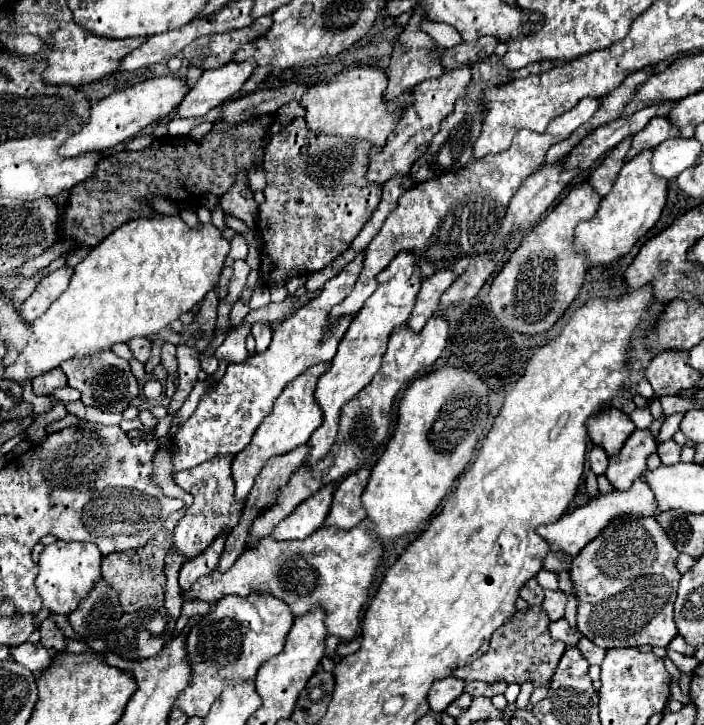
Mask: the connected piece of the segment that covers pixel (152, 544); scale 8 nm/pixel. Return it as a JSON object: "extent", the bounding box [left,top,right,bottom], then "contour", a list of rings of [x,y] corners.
{"extent":[102,509,184,613],"contour":[[[184,509],[174,511],[164,527],[140,549],[130,549],[124,553],[112,553],[102,559],[102,577],[106,583],[118,593],[120,605],[124,613],[134,613],[142,607],[160,607],[164,601],[164,587],[166,587],[166,575],[164,575],[164,557],[168,553],[168,545],[172,539],[172,531],[176,523],[184,517]]]}

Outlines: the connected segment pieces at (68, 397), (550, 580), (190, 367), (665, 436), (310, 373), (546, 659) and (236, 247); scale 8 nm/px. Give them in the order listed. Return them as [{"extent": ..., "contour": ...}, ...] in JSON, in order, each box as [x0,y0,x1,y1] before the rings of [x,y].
[{"extent":[54,387,80,403],"contour":[[[60,387],[54,391],[54,397],[62,403],[70,403],[70,401],[78,401],[80,399],[80,391],[72,389],[72,387]]]},{"extent":[536,571,558,591],"contour":[[[540,571],[536,575],[536,581],[544,587],[544,589],[552,589],[552,591],[558,591],[558,573],[552,573],[552,571]]]},{"extent":[168,343,200,413],"contour":[[[180,343],[176,359],[178,359],[178,387],[168,405],[170,413],[176,413],[182,407],[182,403],[186,401],[186,397],[192,391],[192,387],[198,379],[198,373],[200,373],[200,351],[198,349]]]},{"extent":[658,413,683,443],"contour":[[[675,413],[666,418],[660,429],[658,443],[662,443],[673,438],[674,434],[679,430],[679,425],[683,415],[683,413]]]},{"extent":[232,363,330,501],"contour":[[[320,363],[320,365],[314,365],[308,371],[304,371],[304,375],[298,375],[282,391],[280,399],[276,399],[272,415],[268,415],[268,419],[264,419],[264,423],[260,423],[260,427],[256,429],[256,435],[252,437],[252,443],[244,451],[240,451],[240,455],[234,457],[234,461],[232,461],[232,477],[234,477],[234,483],[236,483],[236,491],[234,491],[236,501],[246,501],[246,497],[248,497],[248,493],[250,493],[250,489],[254,485],[254,479],[258,477],[258,473],[264,469],[264,465],[272,457],[290,453],[298,445],[308,443],[310,435],[320,427],[322,411],[316,405],[314,389],[316,389],[318,377],[324,371],[328,371],[328,367],[330,367],[330,363]]]},{"extent":[452,607,566,687],"contour":[[[530,607],[526,613],[516,613],[504,627],[500,627],[492,639],[490,649],[480,655],[470,665],[458,667],[452,675],[464,681],[484,681],[494,683],[498,679],[506,679],[506,683],[532,683],[534,687],[544,687],[550,683],[556,665],[566,649],[566,643],[560,643],[548,635],[548,615],[544,607]]]},{"extent":[230,235,248,261],"contour":[[[234,235],[232,239],[230,239],[230,245],[232,245],[232,249],[230,249],[230,259],[232,261],[236,261],[236,259],[246,259],[246,255],[248,255],[248,245],[246,245],[246,241],[244,241],[244,237],[242,235]]]}]

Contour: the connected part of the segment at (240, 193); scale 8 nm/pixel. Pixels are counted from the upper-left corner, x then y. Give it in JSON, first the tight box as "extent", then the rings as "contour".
{"extent":[220,171,258,227],"contour":[[[242,171],[242,175],[238,175],[234,187],[220,197],[220,205],[224,209],[226,215],[232,217],[242,217],[242,221],[250,227],[256,225],[256,217],[258,217],[258,205],[252,199],[252,191],[248,187],[248,177]]]}

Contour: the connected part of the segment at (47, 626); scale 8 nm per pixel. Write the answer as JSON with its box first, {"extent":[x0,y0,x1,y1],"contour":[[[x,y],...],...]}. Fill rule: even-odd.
{"extent":[40,617,66,653],"contour":[[[48,617],[42,625],[40,625],[40,645],[46,647],[48,651],[54,651],[56,653],[62,653],[66,643],[64,643],[64,633],[54,625],[54,621]]]}

